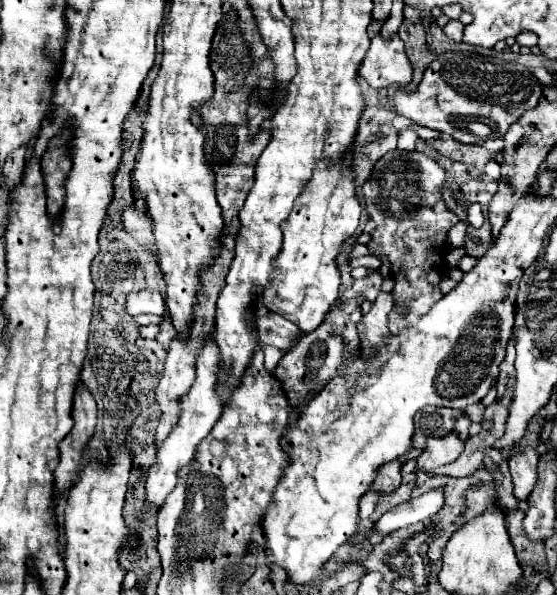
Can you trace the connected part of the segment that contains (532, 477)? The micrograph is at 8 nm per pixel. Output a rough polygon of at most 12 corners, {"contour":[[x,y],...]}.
{"contour":[[531,447],[507,463],[515,497],[525,501],[537,481],[539,453]]}

